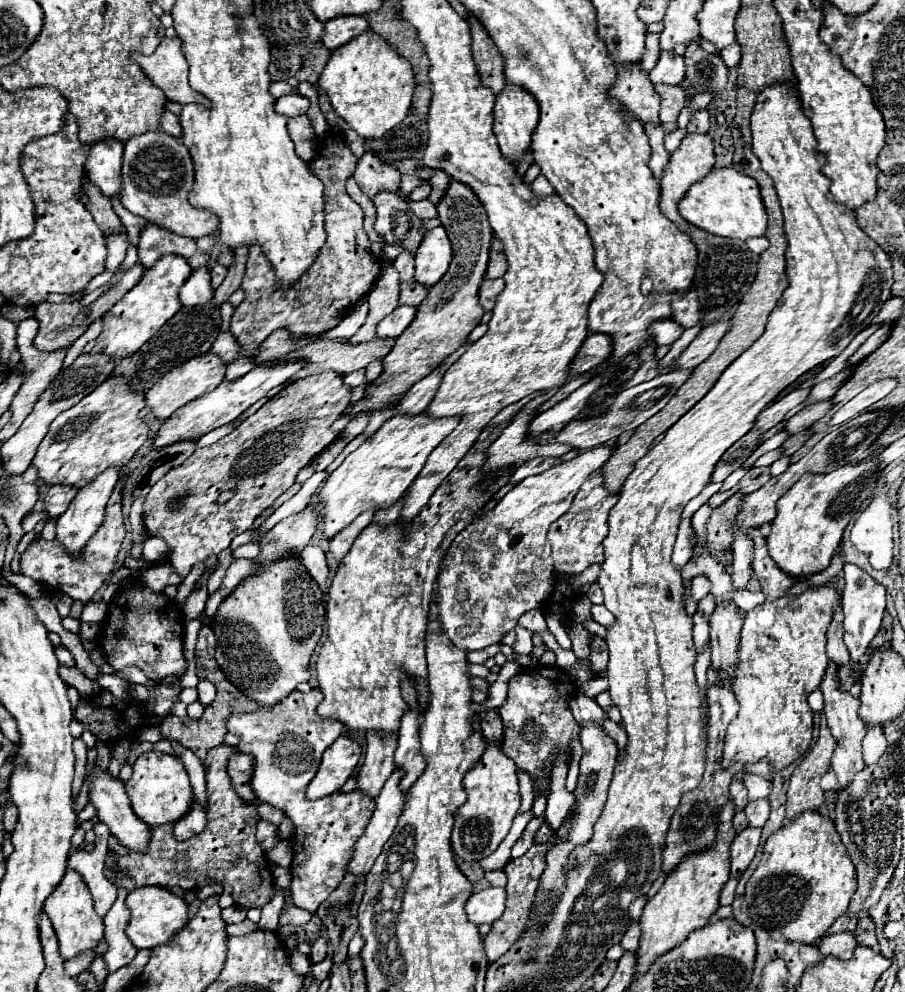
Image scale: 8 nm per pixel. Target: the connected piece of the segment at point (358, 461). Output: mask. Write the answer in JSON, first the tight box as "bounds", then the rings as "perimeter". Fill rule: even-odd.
{"bounds":[318,412,458,540],"perimeter":[[[398,412],[384,426],[354,450],[324,482],[318,492],[318,508],[322,508],[322,532],[330,540],[342,532],[356,516],[376,508],[386,510],[396,504],[406,488],[422,470],[430,452],[456,428],[458,418],[432,420],[426,414],[406,416]]]}

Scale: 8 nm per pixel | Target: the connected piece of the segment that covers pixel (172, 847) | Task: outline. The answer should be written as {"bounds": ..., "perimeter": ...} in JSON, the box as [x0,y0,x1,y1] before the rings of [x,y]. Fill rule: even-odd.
{"bounds":[116,744,274,908],"perimeter":[[[222,744],[218,748],[212,748],[204,760],[208,794],[206,828],[198,836],[182,842],[174,838],[172,822],[150,828],[150,842],[146,852],[128,850],[124,856],[116,856],[116,872],[128,876],[136,886],[200,890],[212,884],[228,884],[232,888],[234,904],[244,908],[262,908],[270,900],[274,880],[264,850],[258,848],[254,838],[254,822],[258,820],[256,806],[244,802],[238,798],[238,794],[234,794],[234,790],[230,790],[230,778],[226,778],[226,770],[222,770],[222,762],[226,762],[226,754],[230,754],[230,750],[230,746]]]}

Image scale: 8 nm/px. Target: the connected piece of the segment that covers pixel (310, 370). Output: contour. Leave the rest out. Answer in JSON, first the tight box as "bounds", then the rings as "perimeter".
{"bounds":[290,338,394,380],"perimeter":[[[374,338],[372,342],[358,344],[358,346],[352,346],[350,342],[342,342],[342,340],[312,342],[310,346],[304,346],[302,350],[290,354],[290,358],[306,358],[306,368],[294,374],[294,380],[324,370],[350,374],[354,370],[366,368],[376,358],[384,358],[390,352],[390,346],[394,346],[394,340],[390,338],[388,340]]]}

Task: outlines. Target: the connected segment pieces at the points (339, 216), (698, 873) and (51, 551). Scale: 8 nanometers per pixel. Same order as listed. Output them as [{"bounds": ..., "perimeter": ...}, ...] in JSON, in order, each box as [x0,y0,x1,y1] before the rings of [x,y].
[{"bounds":[230,140,380,350],"perimeter":[[[324,140],[318,144],[318,160],[310,162],[310,170],[318,174],[324,184],[324,224],[326,244],[314,268],[310,268],[290,290],[278,290],[274,282],[274,270],[258,250],[248,252],[246,272],[242,288],[246,292],[244,302],[234,310],[230,332],[246,346],[246,350],[258,350],[258,346],[278,328],[286,328],[292,334],[322,334],[340,322],[340,316],[350,310],[360,298],[364,298],[376,276],[380,274],[380,262],[370,254],[370,240],[362,228],[364,212],[346,194],[346,178],[356,168],[356,156],[342,140]]]},{"bounds":[636,798,736,976],"perimeter":[[[730,798],[724,806],[718,808],[714,844],[710,844],[708,848],[700,852],[686,854],[682,862],[666,876],[656,896],[646,902],[642,916],[640,916],[642,936],[640,936],[640,946],[638,946],[636,976],[644,974],[646,966],[650,966],[650,962],[658,958],[658,954],[664,954],[666,950],[678,946],[678,942],[686,940],[686,936],[692,930],[706,926],[710,916],[718,910],[720,890],[730,878],[730,844],[736,836],[732,828],[734,814],[736,814],[736,806],[734,806],[734,800]]]},{"bounds":[20,482,124,602],"perimeter":[[[122,482],[116,484],[108,506],[106,506],[106,522],[102,526],[102,530],[98,530],[98,534],[90,540],[90,546],[86,546],[86,558],[78,558],[78,562],[74,562],[72,558],[66,558],[66,550],[62,550],[62,546],[58,546],[56,540],[46,542],[46,540],[36,540],[28,546],[28,550],[22,554],[20,560],[20,568],[24,576],[30,576],[32,580],[48,586],[54,592],[64,592],[68,596],[72,596],[74,600],[80,602],[90,602],[94,592],[112,576],[116,562],[118,562],[118,552],[122,548],[122,540],[124,540],[124,522],[122,522]]]}]

